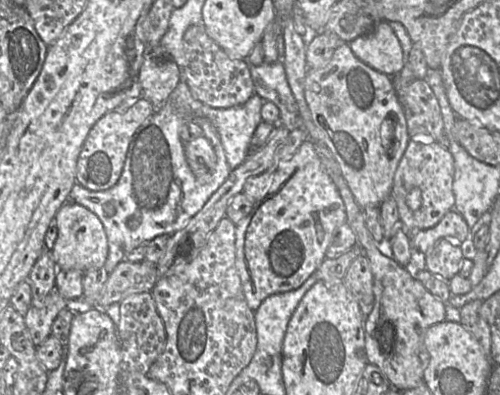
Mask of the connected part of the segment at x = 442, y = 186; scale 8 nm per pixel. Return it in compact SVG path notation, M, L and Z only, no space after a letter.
M415 136L410 139L393 179L392 196L406 234L434 227L455 208L453 156L437 141L423 138L427 137Z

